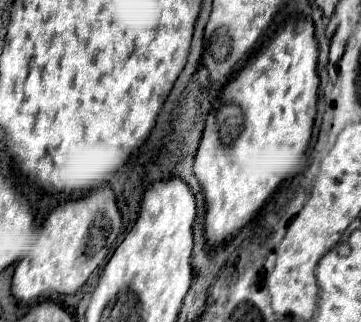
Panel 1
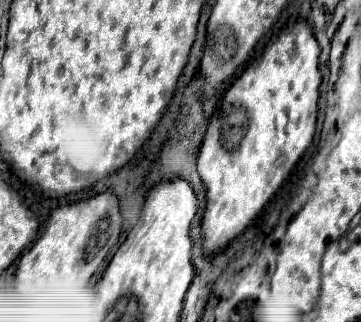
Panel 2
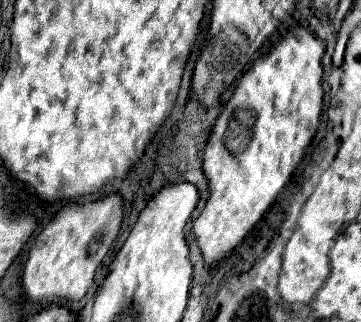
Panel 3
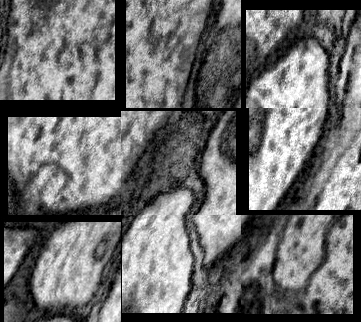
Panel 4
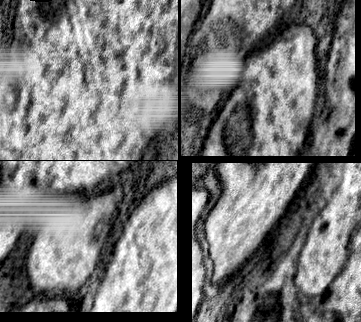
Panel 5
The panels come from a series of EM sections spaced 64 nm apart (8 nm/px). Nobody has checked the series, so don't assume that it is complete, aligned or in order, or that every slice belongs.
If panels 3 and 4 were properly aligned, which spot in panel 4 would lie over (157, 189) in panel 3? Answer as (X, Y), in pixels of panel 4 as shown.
(152, 193)

